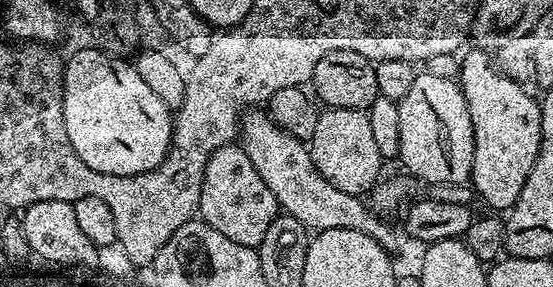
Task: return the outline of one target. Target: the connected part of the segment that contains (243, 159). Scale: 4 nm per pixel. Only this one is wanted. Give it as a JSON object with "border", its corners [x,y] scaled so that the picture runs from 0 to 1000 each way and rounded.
{"border":[[[438,505],[401,509],[385,530],[385,544],[378,544],[360,700],[358,756],[365,770],[376,774],[387,801],[400,808],[400,822],[414,822],[414,836],[429,850],[467,864],[479,808],[506,746],[503,697],[494,669],[486,669],[479,627],[465,613],[465,585],[458,585]]]}

